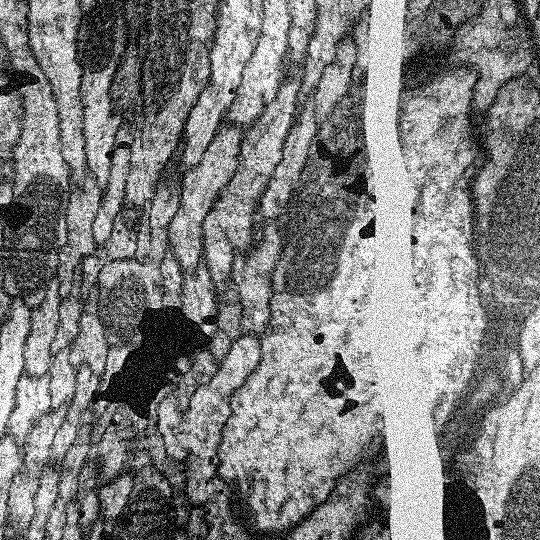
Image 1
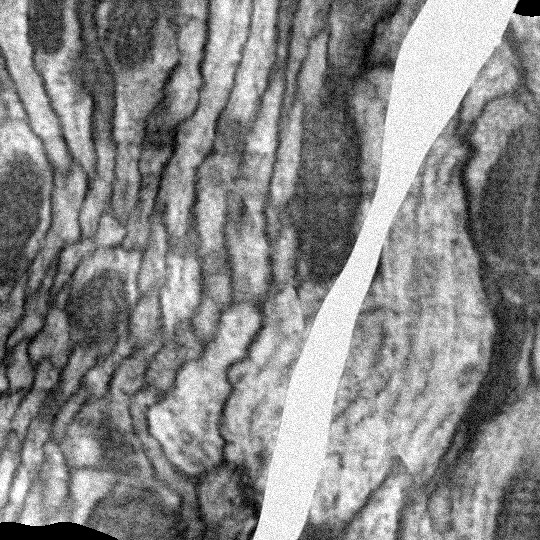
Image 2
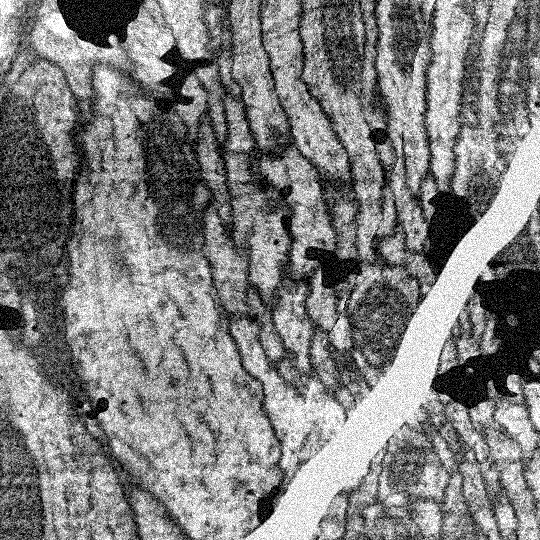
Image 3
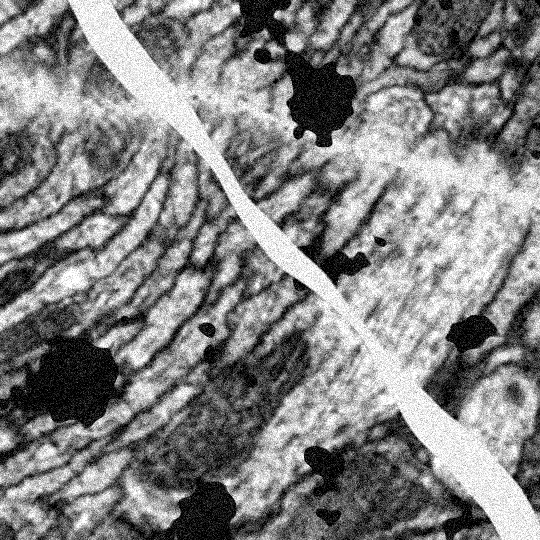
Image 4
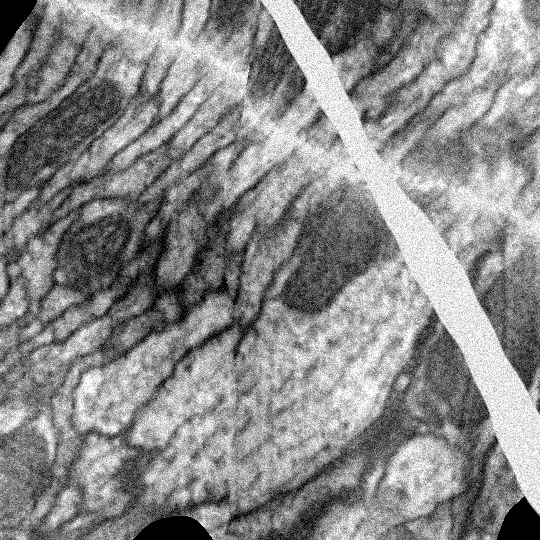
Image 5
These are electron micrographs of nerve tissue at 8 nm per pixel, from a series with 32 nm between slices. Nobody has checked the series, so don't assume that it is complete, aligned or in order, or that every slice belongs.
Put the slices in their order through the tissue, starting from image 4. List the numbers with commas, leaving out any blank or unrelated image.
4, 5, 1, 2, 3

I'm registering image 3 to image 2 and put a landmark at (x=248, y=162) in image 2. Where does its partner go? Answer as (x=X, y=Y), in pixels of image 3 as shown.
(x=252, y=158)

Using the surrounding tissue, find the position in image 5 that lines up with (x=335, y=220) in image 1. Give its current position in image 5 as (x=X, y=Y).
(x=344, y=259)

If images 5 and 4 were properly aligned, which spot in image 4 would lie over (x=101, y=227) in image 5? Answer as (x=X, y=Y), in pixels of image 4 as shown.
(x=238, y=141)

